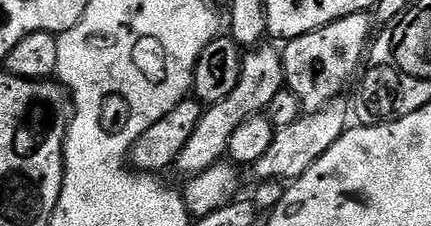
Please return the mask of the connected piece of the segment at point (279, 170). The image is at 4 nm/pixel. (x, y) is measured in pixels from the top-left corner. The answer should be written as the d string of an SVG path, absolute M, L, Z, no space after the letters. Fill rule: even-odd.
M337 98L316 112L304 112L298 122L290 122L290 126L276 129L270 150L266 150L266 154L262 154L254 166L255 179L291 182L306 174L306 170L310 170L310 166L314 166L314 162L318 162L318 158L322 158L322 154L326 154L326 150L330 150L330 146L334 146L334 142L338 142L338 138L342 138L342 134L348 131L348 116L350 120L349 101L347 104L344 98Z

